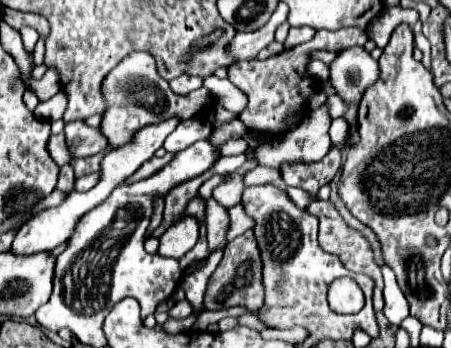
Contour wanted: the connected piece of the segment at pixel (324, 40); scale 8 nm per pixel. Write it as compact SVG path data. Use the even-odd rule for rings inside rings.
M340 28L340 30L318 30L316 36L306 42L298 44L290 50L284 50L276 56L270 56L266 60L252 60L252 62L236 62L228 70L228 78L234 86L238 86L248 96L248 106L238 116L244 126L252 132L258 132L264 138L278 138L290 130L296 128L296 122L300 122L306 108L310 110L310 98L318 92L316 80L308 72L310 54L314 50L328 50L328 52L340 52L344 46L364 46L368 40L366 30L362 28Z

